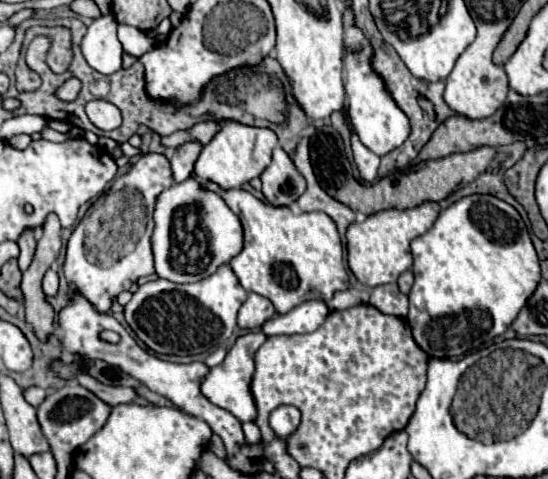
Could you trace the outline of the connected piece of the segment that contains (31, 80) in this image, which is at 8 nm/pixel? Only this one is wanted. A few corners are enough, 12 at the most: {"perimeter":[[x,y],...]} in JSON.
{"perimeter":[[24,57],[16,65],[16,89],[34,91],[40,75],[28,69]]}

